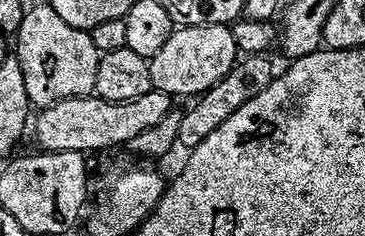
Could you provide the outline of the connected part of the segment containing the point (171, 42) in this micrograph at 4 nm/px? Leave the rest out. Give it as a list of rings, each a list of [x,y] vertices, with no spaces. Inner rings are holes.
[[[183,23],[174,26],[163,49],[151,57],[153,87],[158,91],[196,92],[197,87],[212,85],[233,66],[239,48],[228,25],[223,23]]]

